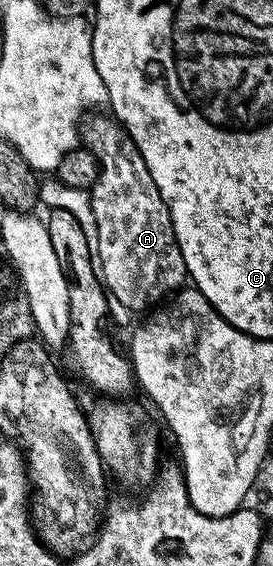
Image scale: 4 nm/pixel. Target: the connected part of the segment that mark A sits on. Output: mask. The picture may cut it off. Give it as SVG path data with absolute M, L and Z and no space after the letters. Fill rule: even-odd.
M102 113L91 114L80 127L81 142L93 153L98 162L98 179L89 190L90 208L94 214L93 230L98 231L96 263L107 292L113 298L115 295L128 310L145 312L161 304L165 300L162 299L165 295L173 296L187 282L184 257L180 253L178 242L174 239L174 226L170 220L168 205L164 197L160 197L160 189L156 189L152 173L148 173L148 165L144 165L140 149L136 149L130 135L117 119L109 114L106 114L107 116L98 114Z

